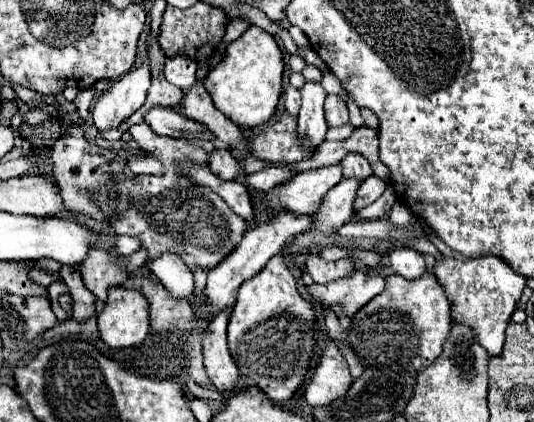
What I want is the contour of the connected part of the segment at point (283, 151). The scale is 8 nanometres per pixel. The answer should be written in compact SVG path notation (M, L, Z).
M283 113L283 117L269 125L253 139L253 157L269 163L295 163L311 157L313 153L295 135L297 121Z

